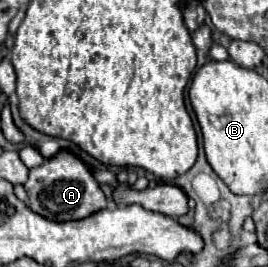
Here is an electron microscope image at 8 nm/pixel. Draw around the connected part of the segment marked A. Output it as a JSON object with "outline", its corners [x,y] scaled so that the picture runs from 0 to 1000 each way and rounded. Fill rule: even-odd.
{"outline":[[[228,566],[220,581],[175,596],[160,618],[116,633],[108,670],[93,685],[93,715],[108,730],[116,790],[183,828],[287,828],[392,783],[392,730],[369,685],[310,618],[310,603],[295,603],[280,581],[250,566]]]}

